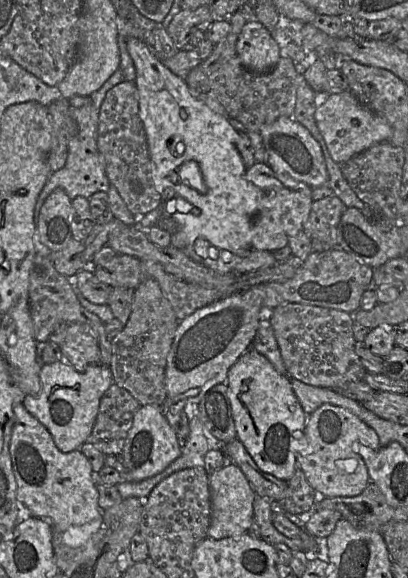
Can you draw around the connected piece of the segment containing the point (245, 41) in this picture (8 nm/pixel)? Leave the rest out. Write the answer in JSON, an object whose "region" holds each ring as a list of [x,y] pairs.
{"region":[[[258,21],[247,22],[237,40],[236,56],[254,73],[267,73],[280,59],[280,51],[271,32]]]}

